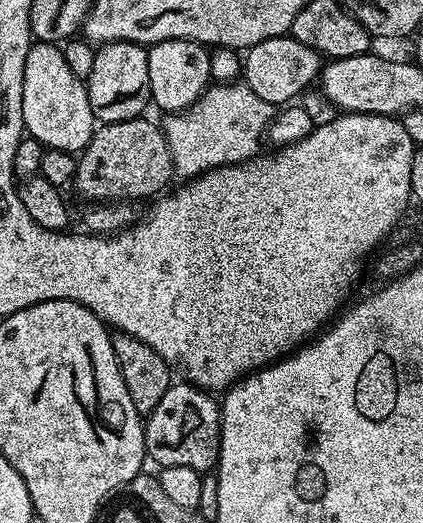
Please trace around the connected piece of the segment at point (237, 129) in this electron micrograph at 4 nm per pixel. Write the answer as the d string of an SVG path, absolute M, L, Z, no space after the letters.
M242 81L208 85L203 95L188 110L177 110L166 115L161 122L165 140L169 144L175 165L174 177L190 180L222 166L248 162L260 153L259 138L266 135L275 119L277 106L266 103Z

